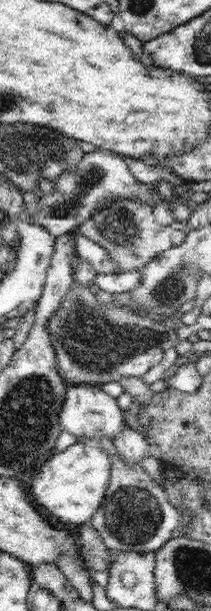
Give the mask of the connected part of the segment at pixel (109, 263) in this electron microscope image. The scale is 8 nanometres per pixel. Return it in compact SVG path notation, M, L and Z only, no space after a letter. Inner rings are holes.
M76 232L76 250L78 257L86 259L97 274L116 276L118 274L118 262L112 258L112 253L98 244L95 240L86 238Z

